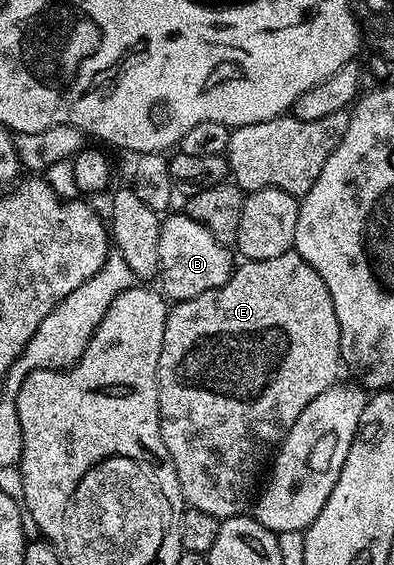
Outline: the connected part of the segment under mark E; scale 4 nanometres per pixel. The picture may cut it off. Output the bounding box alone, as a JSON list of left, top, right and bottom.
[158,249,342,521]

